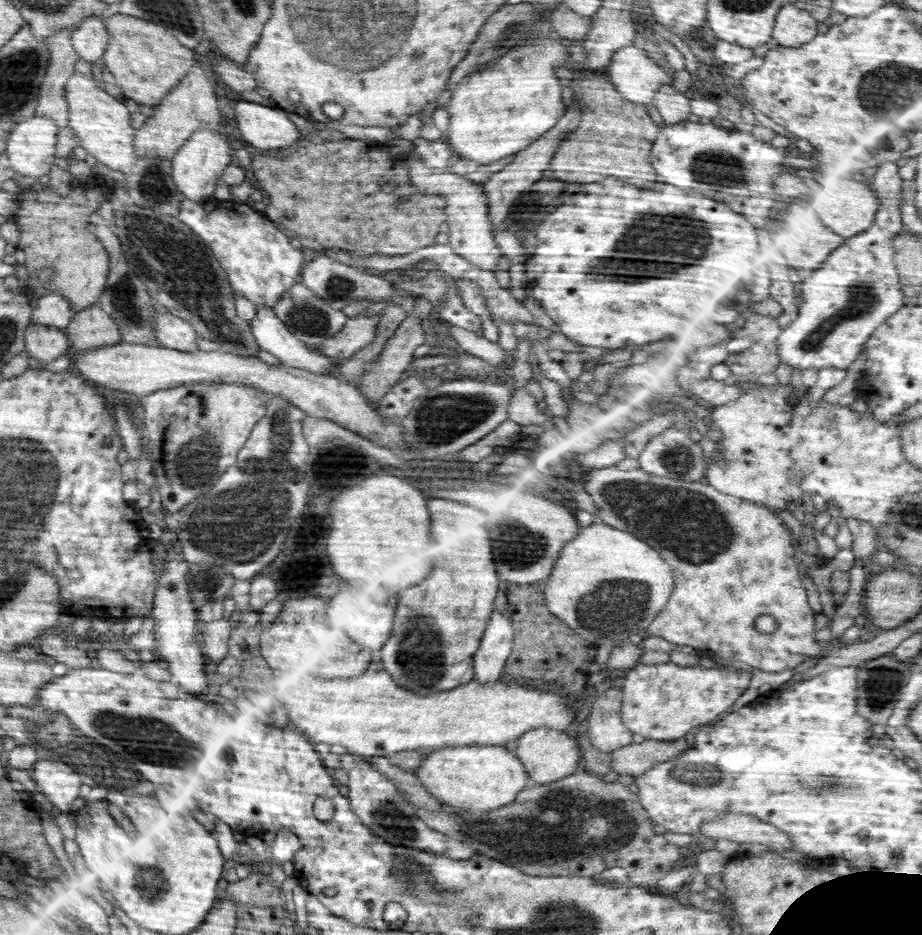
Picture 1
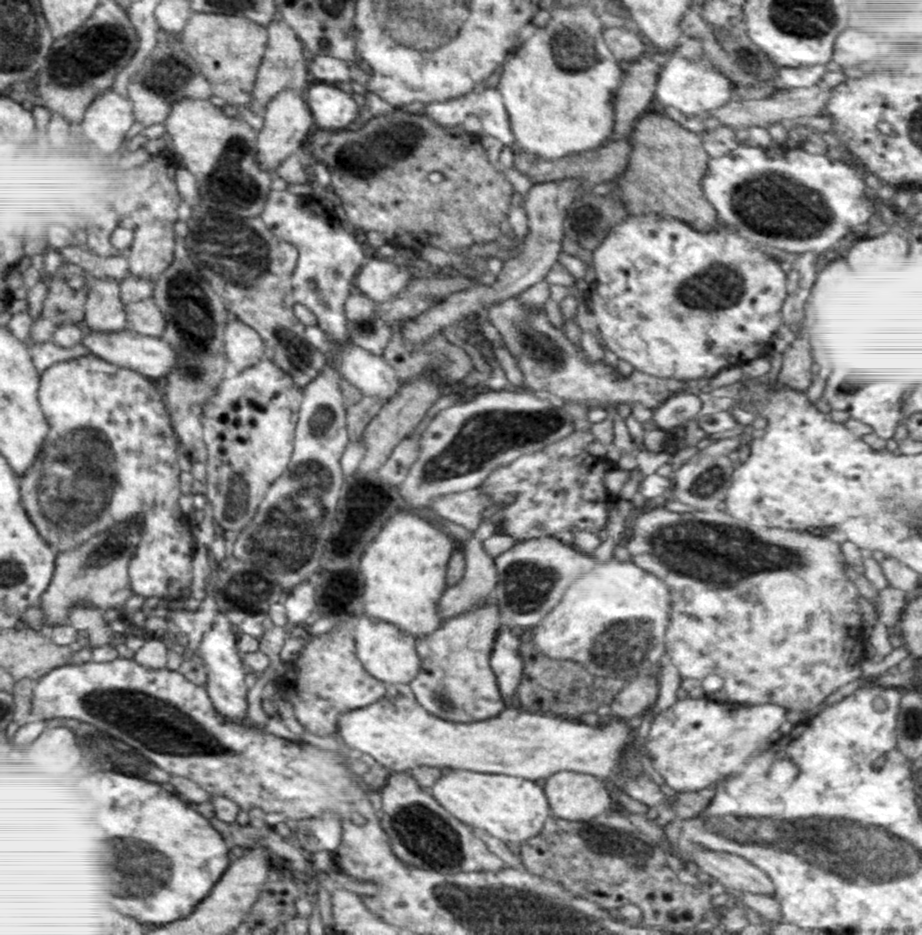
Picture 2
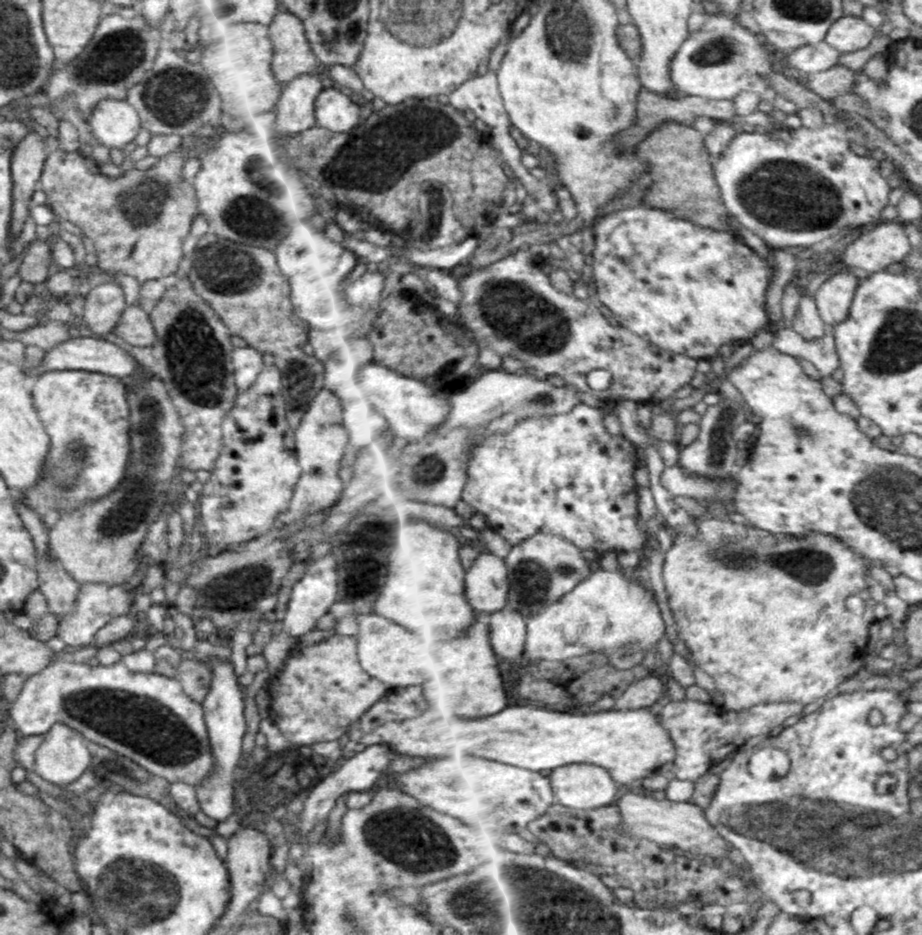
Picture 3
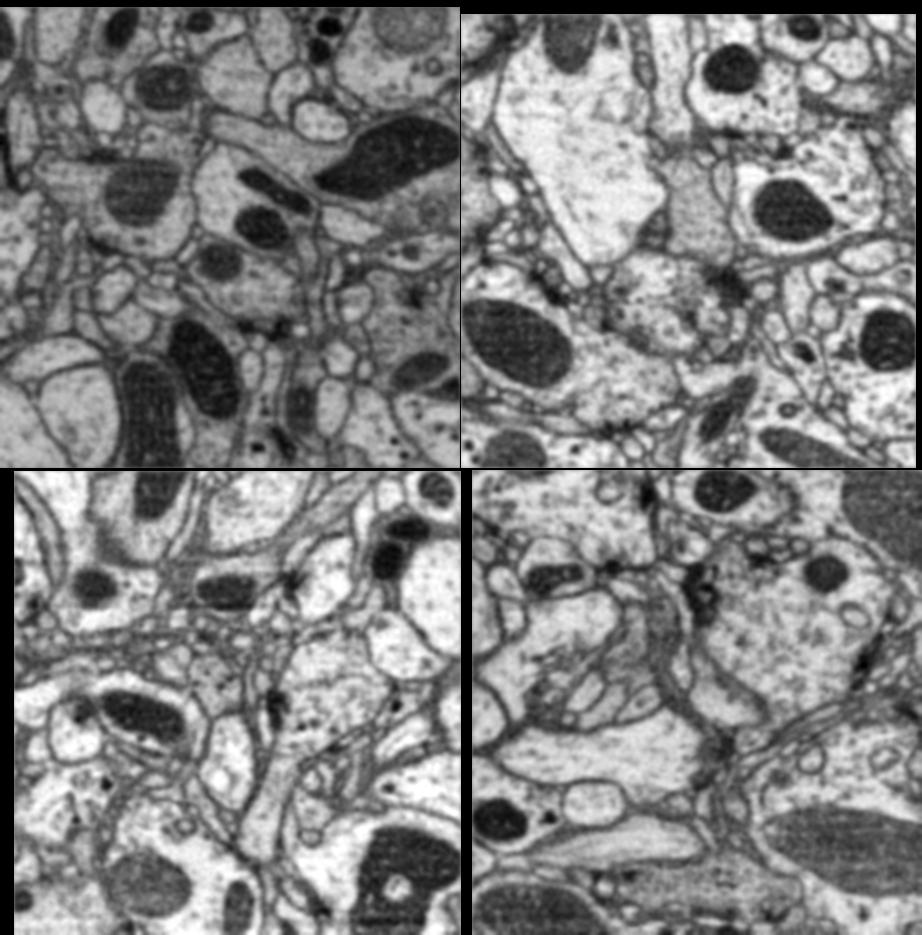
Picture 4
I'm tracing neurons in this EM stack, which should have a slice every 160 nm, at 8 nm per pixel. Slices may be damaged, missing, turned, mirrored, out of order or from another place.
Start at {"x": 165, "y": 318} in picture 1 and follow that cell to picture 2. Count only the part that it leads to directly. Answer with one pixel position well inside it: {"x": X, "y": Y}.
{"x": 244, "y": 347}

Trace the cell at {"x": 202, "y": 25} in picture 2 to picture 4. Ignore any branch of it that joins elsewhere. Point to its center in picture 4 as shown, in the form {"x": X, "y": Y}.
{"x": 233, "y": 78}

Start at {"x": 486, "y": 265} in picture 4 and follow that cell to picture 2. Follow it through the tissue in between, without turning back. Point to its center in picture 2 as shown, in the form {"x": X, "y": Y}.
{"x": 550, "y": 363}

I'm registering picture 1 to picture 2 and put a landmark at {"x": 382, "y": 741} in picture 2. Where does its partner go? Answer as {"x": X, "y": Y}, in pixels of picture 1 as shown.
{"x": 350, "y": 720}

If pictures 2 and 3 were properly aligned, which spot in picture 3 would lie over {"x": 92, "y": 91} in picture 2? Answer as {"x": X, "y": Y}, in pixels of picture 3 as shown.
{"x": 97, "y": 111}

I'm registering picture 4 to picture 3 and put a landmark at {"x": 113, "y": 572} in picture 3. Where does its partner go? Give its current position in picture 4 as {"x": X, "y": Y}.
{"x": 125, "y": 573}

